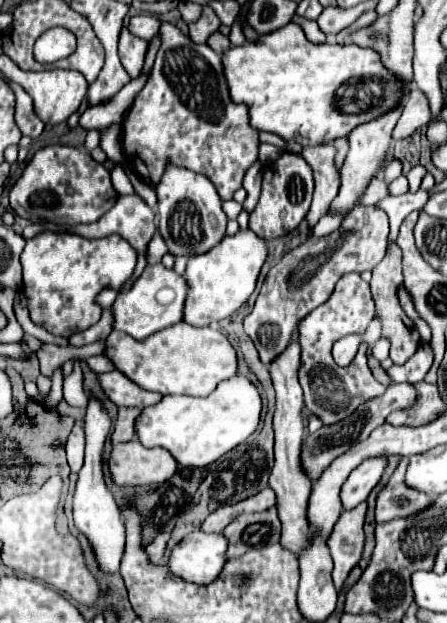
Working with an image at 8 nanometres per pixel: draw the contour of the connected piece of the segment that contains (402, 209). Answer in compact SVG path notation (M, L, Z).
M420 189L418 193L404 193L404 195L398 195L398 197L384 197L376 203L376 207L384 209L390 217L390 229L392 229L392 239L396 241L398 237L398 229L400 229L400 223L404 221L404 217L414 211L414 209L422 209L428 201L428 191Z

